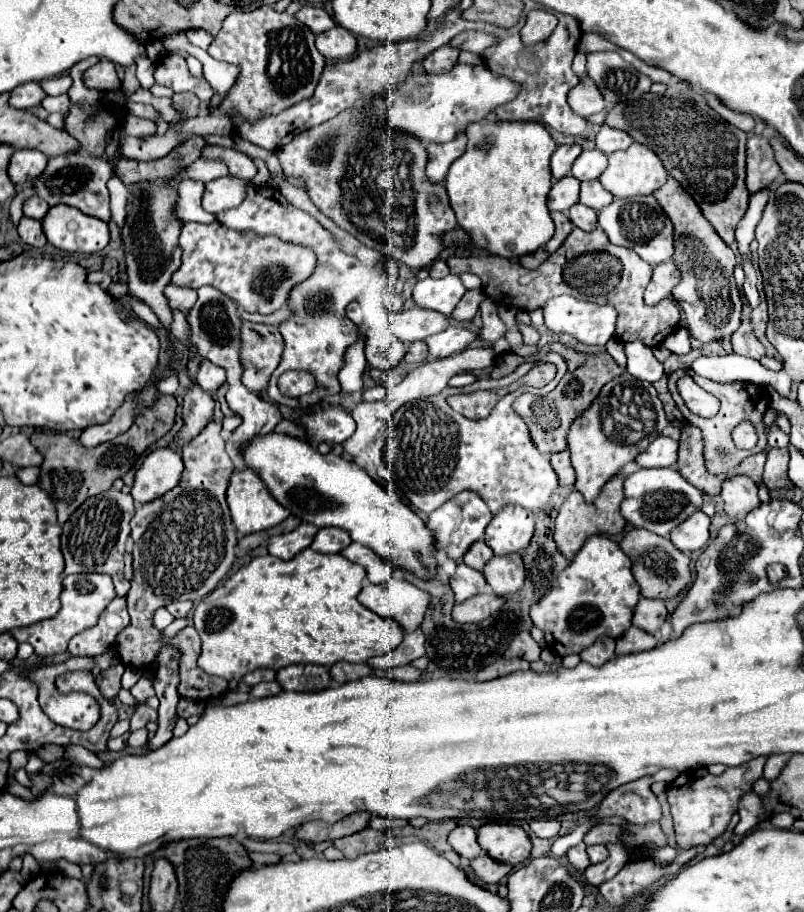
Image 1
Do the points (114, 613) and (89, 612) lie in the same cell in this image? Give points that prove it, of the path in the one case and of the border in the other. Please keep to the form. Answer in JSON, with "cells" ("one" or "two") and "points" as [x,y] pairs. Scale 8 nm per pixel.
{"cells":"two","points":[[67,650],[72,637],[96,625],[104,609],[117,596]]}

